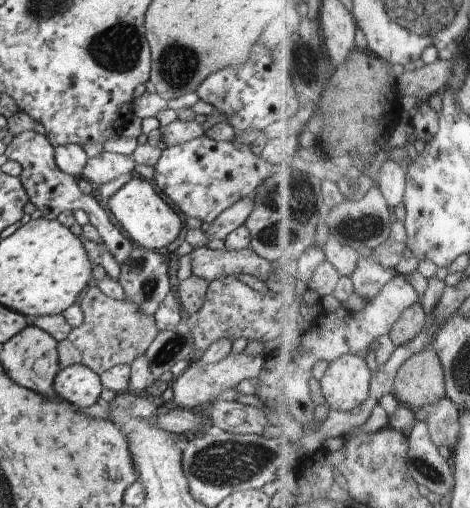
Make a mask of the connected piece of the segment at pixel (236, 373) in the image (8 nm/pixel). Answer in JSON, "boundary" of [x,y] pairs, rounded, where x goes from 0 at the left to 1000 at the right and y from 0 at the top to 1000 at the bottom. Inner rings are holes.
{"boundary":[[[557,683],[543,697],[526,697],[519,691],[504,697],[489,695],[474,709],[466,709],[449,720],[440,720],[440,717],[432,720],[421,699],[417,699],[404,707],[404,717],[389,734],[362,752],[368,766],[368,789],[381,803],[398,807],[440,795],[440,791],[453,791],[453,787],[470,781],[472,770],[500,766],[521,744],[543,744],[564,717],[564,703],[566,687]]]}

